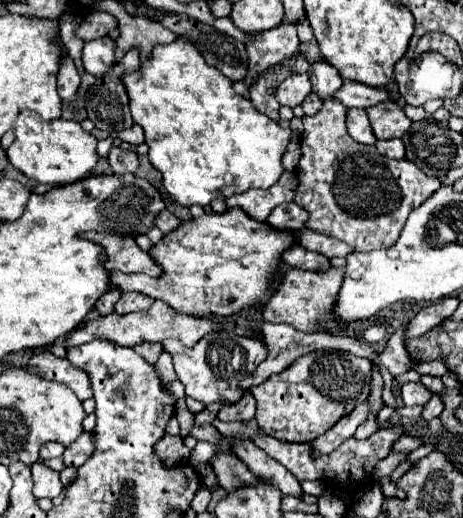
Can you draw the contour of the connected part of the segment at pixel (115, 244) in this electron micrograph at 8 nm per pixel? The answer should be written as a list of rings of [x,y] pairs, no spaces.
[[[84,232],[80,234],[86,240],[92,240],[100,244],[106,250],[106,262],[104,268],[108,272],[120,270],[120,272],[142,272],[148,276],[158,276],[162,270],[158,264],[150,258],[148,252],[140,250],[132,236],[116,236],[116,234],[98,234],[98,232]]]

